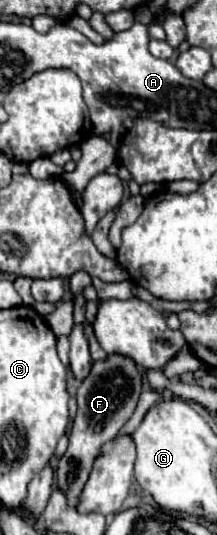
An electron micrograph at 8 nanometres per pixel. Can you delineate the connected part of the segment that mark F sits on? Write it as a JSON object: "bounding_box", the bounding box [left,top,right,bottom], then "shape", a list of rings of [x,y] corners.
{"bounding_box":[55,355,143,507],"shape":[[[107,355],[105,361],[95,361],[89,377],[83,379],[77,391],[79,409],[75,415],[73,431],[69,435],[69,447],[65,455],[59,459],[55,471],[55,485],[65,493],[69,507],[79,505],[81,491],[89,479],[99,447],[111,437],[115,437],[121,431],[121,427],[129,421],[141,391],[143,391],[143,373],[129,357],[123,355]]]}

